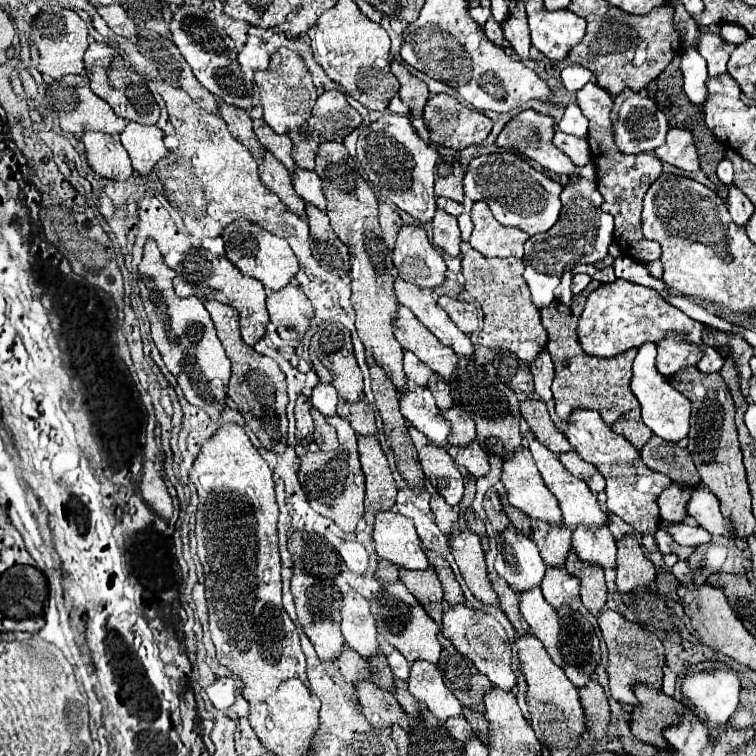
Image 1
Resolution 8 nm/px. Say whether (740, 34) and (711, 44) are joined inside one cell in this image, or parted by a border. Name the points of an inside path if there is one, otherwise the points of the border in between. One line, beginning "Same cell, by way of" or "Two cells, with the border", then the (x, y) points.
Two cells, with the border (719, 34), (720, 37), (722, 37), (722, 39), (728, 40), (728, 43), (733, 43), (737, 46)

